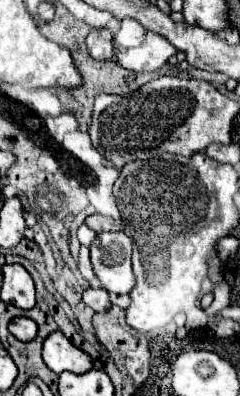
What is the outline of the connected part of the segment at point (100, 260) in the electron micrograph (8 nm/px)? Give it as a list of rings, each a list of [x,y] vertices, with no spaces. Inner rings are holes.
[[[100,233],[90,245],[90,259],[96,277],[108,293],[130,293],[134,287],[132,273],[132,239],[124,233]]]

